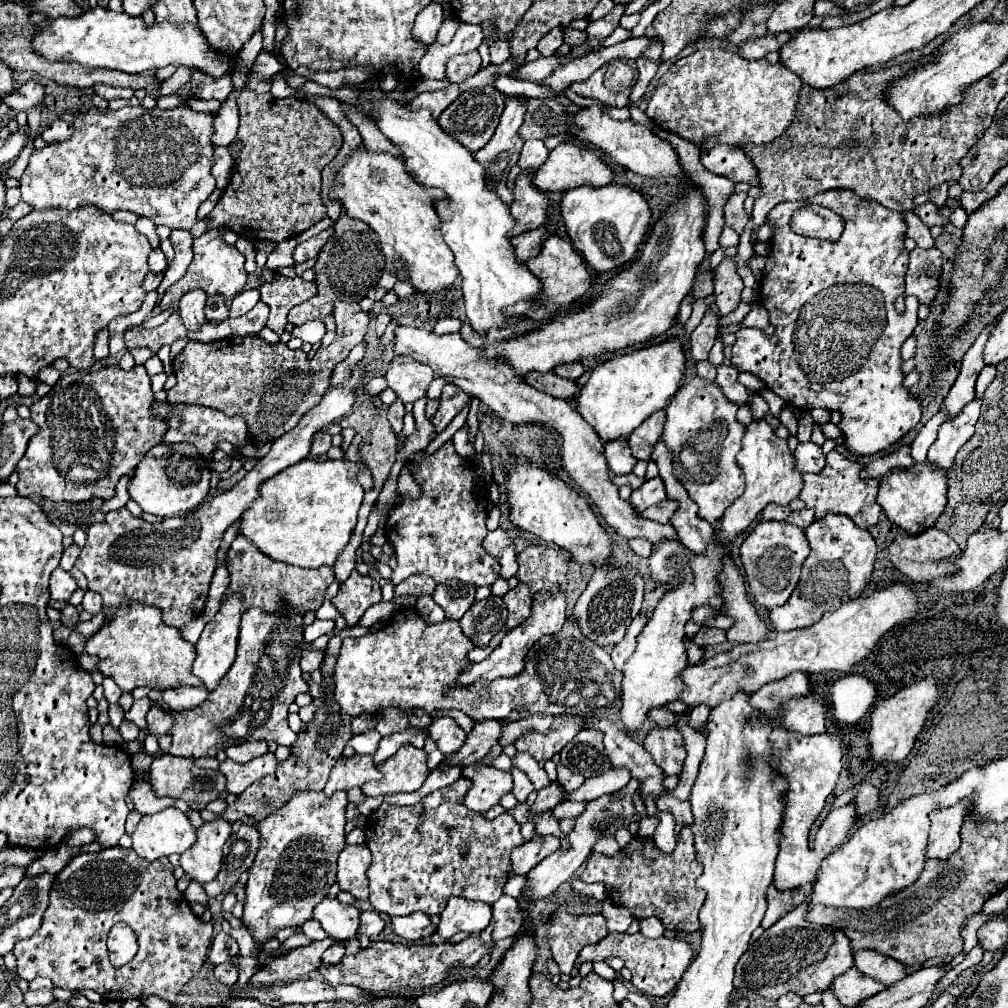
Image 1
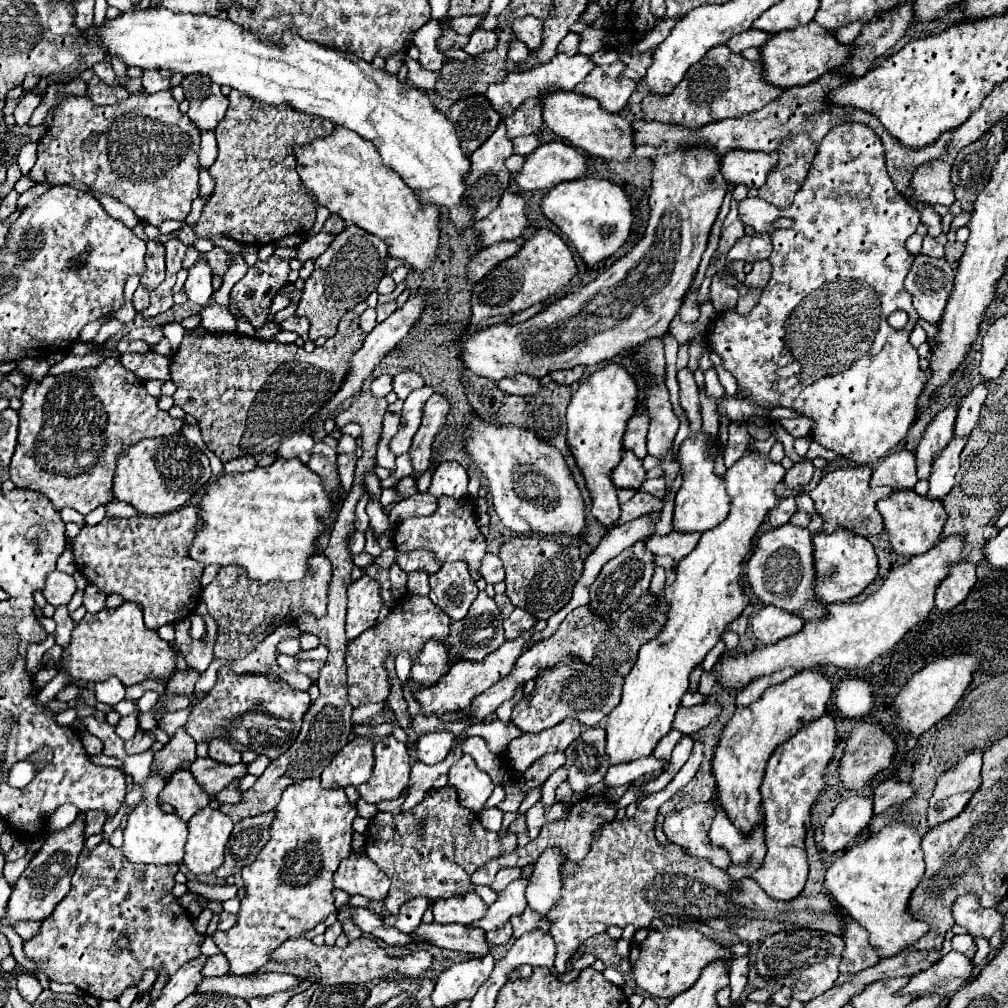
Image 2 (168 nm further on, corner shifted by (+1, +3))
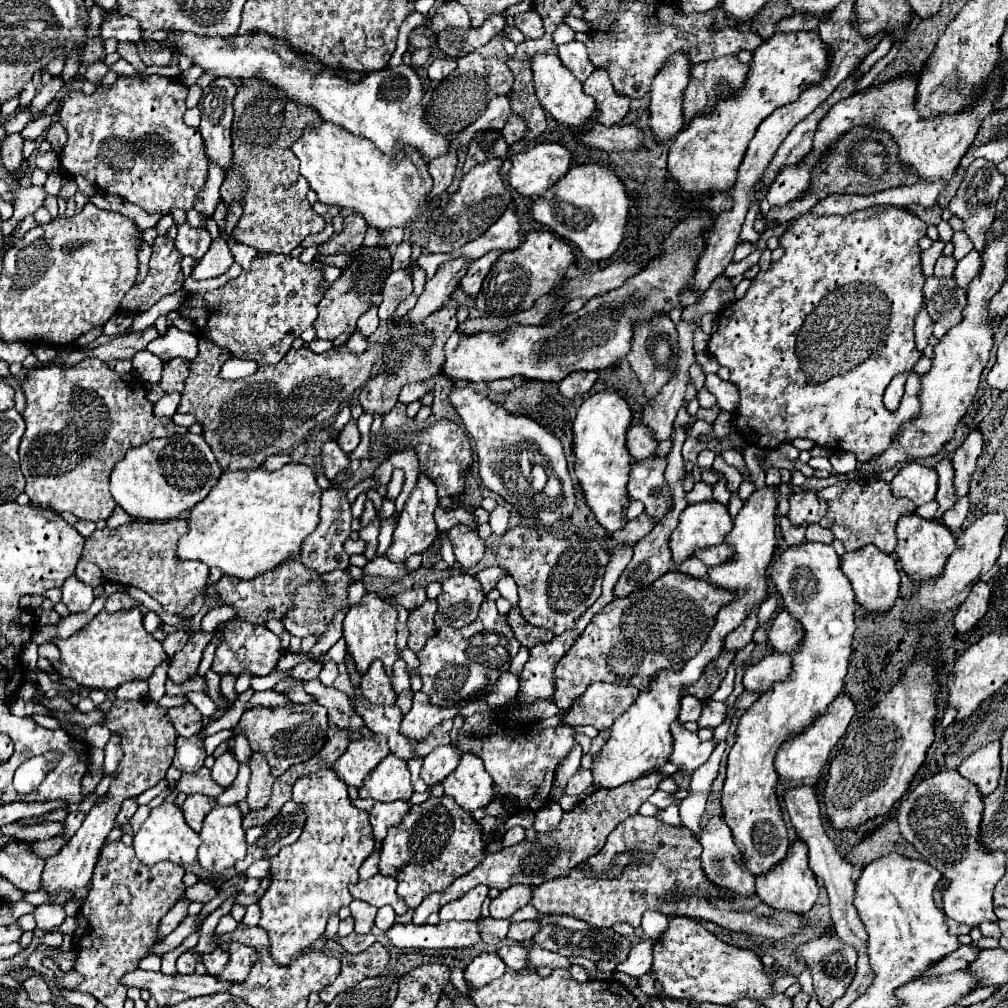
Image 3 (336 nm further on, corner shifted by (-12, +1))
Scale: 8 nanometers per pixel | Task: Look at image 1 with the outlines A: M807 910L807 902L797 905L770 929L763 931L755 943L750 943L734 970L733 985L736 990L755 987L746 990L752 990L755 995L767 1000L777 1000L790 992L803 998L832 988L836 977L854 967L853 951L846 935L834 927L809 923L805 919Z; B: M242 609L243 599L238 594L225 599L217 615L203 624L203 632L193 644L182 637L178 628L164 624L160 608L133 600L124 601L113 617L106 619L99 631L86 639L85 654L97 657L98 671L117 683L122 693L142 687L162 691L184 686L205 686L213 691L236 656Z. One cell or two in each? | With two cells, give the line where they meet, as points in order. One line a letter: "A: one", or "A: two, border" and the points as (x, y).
A: one
B: two, border (194, 644), (195, 656), (189, 669), (204, 685)

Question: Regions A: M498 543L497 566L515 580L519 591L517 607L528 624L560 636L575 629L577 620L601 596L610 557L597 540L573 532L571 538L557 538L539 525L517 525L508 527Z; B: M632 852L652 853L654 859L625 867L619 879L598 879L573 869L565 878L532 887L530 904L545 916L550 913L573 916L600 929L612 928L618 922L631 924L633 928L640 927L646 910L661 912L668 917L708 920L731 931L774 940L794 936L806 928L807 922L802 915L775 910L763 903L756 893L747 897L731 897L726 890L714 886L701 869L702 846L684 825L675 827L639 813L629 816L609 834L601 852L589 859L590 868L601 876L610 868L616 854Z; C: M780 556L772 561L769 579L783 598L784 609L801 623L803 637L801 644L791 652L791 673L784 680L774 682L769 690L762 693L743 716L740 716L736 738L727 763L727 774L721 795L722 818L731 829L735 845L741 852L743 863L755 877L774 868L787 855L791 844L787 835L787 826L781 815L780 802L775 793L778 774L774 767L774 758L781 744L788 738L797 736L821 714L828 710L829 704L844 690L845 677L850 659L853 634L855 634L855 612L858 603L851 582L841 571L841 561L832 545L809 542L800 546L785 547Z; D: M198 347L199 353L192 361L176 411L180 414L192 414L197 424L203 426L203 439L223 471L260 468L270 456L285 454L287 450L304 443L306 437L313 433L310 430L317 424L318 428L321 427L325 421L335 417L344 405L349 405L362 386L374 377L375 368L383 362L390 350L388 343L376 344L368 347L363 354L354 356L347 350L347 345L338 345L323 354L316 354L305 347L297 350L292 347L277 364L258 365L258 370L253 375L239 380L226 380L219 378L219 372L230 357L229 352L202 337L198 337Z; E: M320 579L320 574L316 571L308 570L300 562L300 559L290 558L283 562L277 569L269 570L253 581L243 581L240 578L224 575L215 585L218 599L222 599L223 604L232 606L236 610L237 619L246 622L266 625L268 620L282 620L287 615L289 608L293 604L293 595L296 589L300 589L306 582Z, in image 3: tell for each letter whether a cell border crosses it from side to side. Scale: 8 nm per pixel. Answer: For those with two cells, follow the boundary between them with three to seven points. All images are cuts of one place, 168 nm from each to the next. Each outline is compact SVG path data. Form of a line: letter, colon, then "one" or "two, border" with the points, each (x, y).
A: one
B: one
C: one
D: one
E: one

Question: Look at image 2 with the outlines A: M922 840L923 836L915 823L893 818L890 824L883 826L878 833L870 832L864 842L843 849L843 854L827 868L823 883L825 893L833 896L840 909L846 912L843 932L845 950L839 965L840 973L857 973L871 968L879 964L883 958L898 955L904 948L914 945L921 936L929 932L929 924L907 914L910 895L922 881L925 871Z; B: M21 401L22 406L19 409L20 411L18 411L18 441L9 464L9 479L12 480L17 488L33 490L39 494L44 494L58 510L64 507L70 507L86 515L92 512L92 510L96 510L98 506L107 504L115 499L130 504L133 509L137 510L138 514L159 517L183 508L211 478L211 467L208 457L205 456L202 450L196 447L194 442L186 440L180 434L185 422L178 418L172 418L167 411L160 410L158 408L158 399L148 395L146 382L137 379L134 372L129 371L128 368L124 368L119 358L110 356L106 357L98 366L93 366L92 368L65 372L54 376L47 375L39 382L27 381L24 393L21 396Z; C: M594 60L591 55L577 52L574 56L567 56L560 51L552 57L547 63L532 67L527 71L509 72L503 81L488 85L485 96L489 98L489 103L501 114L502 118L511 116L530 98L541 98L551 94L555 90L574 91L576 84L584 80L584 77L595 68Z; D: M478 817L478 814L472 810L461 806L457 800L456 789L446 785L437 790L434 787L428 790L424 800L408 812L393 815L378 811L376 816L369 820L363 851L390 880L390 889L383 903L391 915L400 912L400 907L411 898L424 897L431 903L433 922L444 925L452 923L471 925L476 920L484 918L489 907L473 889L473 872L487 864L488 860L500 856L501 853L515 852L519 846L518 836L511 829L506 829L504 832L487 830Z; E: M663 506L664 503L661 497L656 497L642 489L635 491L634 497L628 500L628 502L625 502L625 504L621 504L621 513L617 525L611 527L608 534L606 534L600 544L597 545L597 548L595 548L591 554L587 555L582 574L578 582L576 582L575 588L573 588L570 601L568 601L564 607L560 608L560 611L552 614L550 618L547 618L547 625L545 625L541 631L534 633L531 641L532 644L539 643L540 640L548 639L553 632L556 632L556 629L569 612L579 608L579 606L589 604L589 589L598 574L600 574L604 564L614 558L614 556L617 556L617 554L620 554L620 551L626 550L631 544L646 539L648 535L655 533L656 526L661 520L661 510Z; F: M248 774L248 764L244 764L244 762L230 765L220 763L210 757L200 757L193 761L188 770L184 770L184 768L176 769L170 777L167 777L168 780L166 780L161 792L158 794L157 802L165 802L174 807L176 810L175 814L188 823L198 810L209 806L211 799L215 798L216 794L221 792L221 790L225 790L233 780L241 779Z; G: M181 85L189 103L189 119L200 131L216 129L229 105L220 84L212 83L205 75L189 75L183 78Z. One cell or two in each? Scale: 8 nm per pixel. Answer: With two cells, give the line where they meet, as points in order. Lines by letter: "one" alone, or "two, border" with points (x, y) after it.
A: two, border (846, 916), (848, 915), (857, 921), (865, 929), (868, 933), (869, 942), (881, 958)
B: two, border (179, 432), (142, 438), (116, 459), (112, 476), (112, 495), (115, 498)
C: one
D: two, border (472, 889), (462, 895), (452, 895), (447, 898), (436, 899), (431, 903)
E: two, border (660, 513), (652, 511), (649, 514), (617, 524)
F: two, border (189, 769), (196, 782), (211, 798)
G: one

